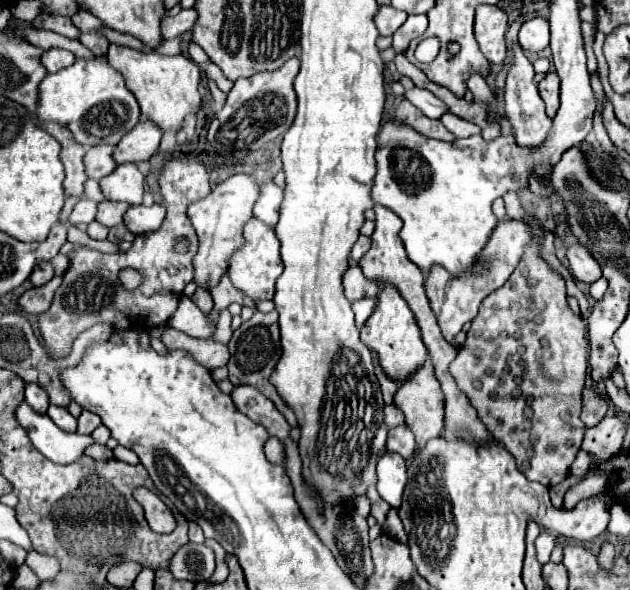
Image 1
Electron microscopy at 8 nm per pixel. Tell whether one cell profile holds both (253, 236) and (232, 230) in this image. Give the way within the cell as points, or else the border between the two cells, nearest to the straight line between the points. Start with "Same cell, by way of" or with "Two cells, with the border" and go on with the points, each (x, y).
Two cells, with the border (227, 273), (230, 258), (234, 255), (234, 252), (237, 252), (243, 246), (243, 227), (246, 225), (246, 222), (251, 217), (253, 217)

